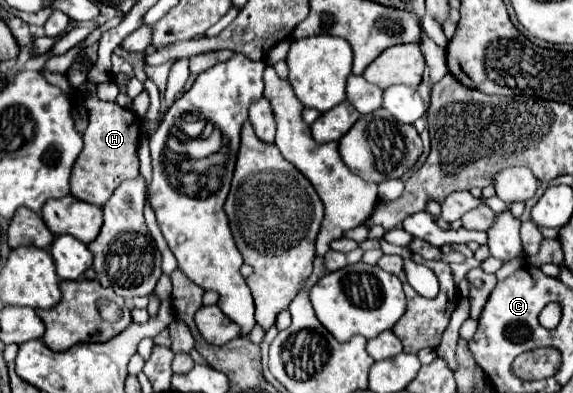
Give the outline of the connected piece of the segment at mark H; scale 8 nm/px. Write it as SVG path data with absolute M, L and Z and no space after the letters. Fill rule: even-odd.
M83 83L77 91L81 103L89 111L89 127L83 135L83 151L79 153L71 171L71 195L85 203L103 207L123 181L139 177L137 147L141 137L141 121L133 111L119 107L115 101L99 99L93 83Z

